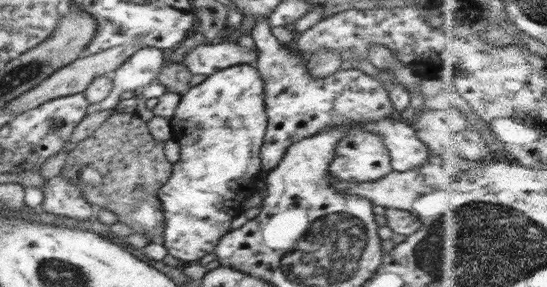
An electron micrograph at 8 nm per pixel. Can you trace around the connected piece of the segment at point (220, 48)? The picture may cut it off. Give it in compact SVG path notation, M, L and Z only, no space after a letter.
M224 40L218 44L203 43L195 47L185 55L182 64L195 75L208 76L232 65L254 64L257 58L257 49L247 49L238 42Z

